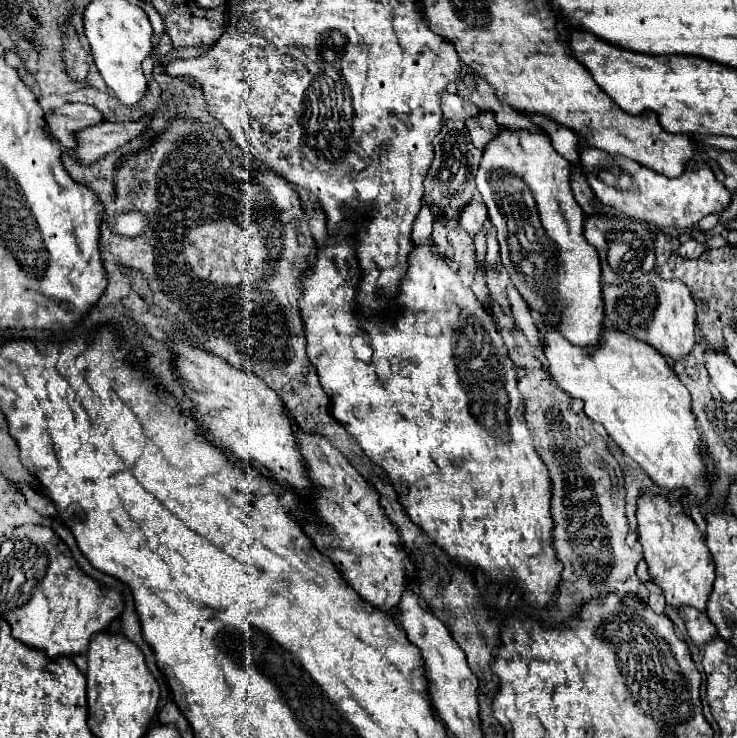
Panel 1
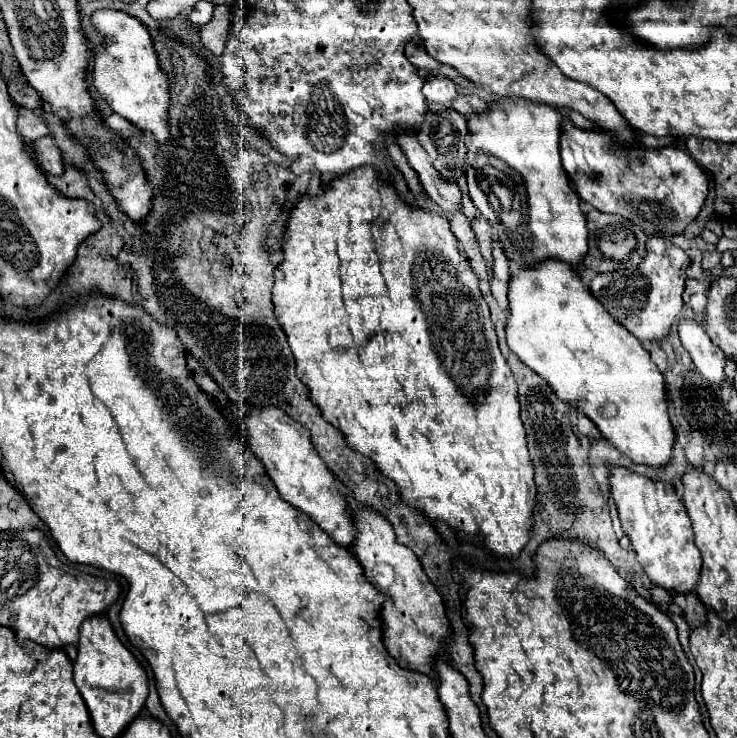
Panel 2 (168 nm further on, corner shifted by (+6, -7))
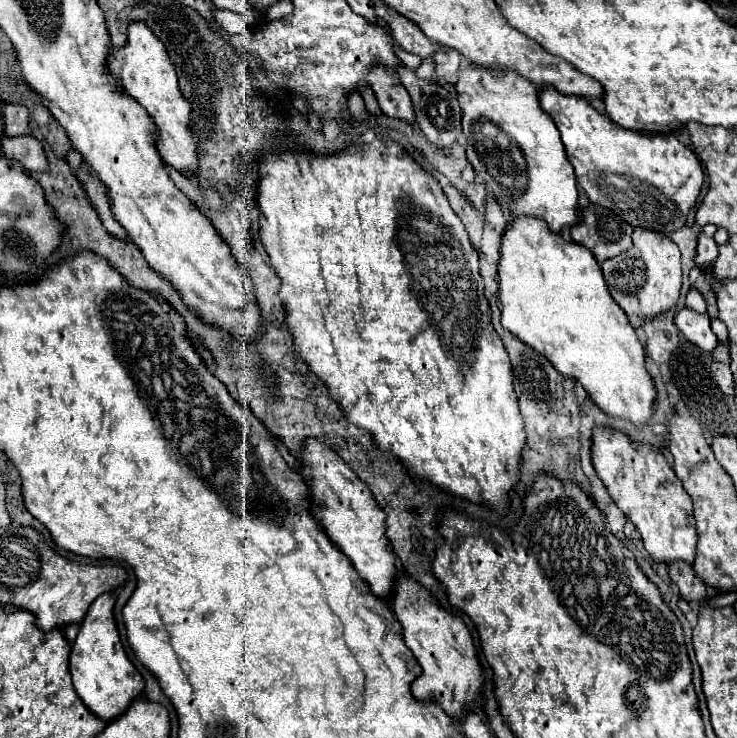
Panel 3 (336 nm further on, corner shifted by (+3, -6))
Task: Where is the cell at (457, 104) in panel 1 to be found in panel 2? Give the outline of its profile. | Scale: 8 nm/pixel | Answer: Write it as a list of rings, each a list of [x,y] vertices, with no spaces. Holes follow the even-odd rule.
[[[429,72],[429,76],[425,78],[423,92],[425,92],[427,102],[435,102],[435,104],[441,104],[445,108],[449,108],[451,102],[459,96],[453,80],[449,80],[449,76],[433,74],[433,72]]]

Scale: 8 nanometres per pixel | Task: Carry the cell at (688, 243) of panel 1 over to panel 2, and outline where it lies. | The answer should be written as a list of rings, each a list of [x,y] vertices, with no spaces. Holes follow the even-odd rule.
[[[649,236],[645,244],[647,252],[639,266],[621,266],[613,272],[595,274],[589,282],[589,290],[601,304],[605,304],[609,314],[619,324],[623,324],[635,338],[647,344],[665,338],[673,320],[681,316],[681,294],[685,290],[685,270],[689,266],[689,258],[679,246],[661,236]]]

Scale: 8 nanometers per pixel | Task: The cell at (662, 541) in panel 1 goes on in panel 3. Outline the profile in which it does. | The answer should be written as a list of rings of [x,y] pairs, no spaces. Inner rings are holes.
[[[594,429],[592,461],[598,477],[606,485],[618,509],[622,509],[622,513],[642,535],[644,549],[650,553],[650,557],[666,565],[670,565],[672,561],[686,561],[692,565],[698,541],[692,501],[688,499],[666,455],[662,451],[654,451],[648,445],[630,443],[630,439],[622,431]]]

